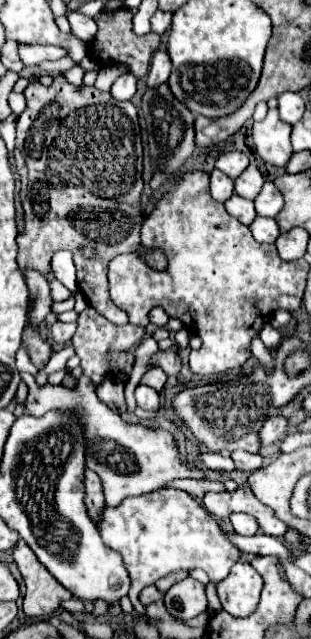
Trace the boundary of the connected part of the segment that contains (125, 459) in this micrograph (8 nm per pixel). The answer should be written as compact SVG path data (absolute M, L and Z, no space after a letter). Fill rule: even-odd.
M22 372L22 380L30 388L26 398L28 414L40 416L48 410L74 410L76 416L82 420L86 434L86 466L102 478L108 506L118 506L128 496L140 496L164 488L164 484L174 478L204 478L202 470L178 458L178 448L172 432L124 422L120 414L114 414L112 410L108 410L106 404L98 400L94 382L90 378L80 376L76 388L66 388L62 384L46 384L44 388L38 388L34 376L26 372Z

